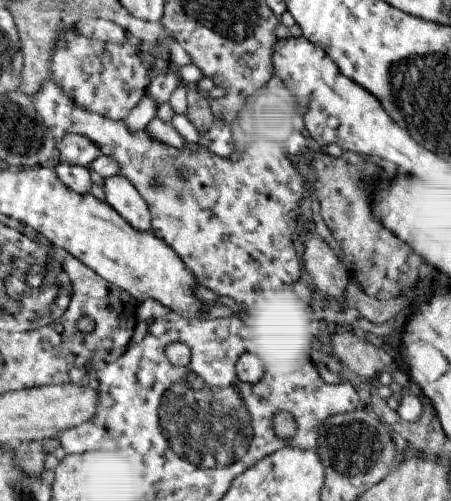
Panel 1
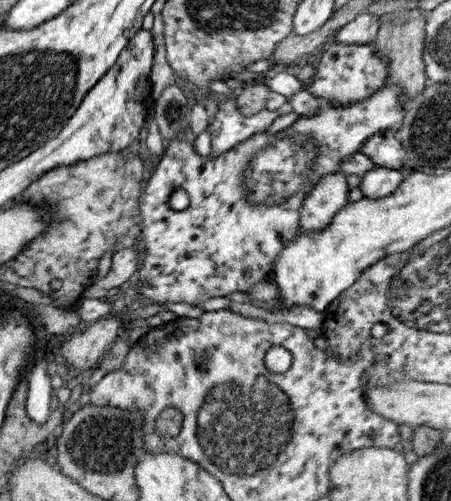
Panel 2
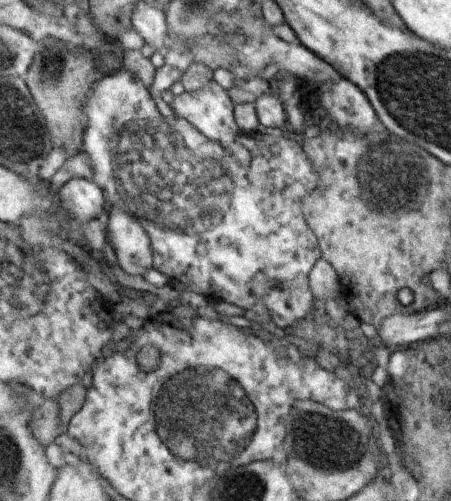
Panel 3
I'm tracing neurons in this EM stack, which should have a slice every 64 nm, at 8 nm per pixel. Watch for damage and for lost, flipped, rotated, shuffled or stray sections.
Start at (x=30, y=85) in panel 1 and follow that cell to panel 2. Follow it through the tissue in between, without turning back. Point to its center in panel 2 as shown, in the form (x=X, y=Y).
(x=399, y=40)

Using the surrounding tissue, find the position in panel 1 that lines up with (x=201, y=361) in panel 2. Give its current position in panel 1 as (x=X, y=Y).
(x=249, y=366)

